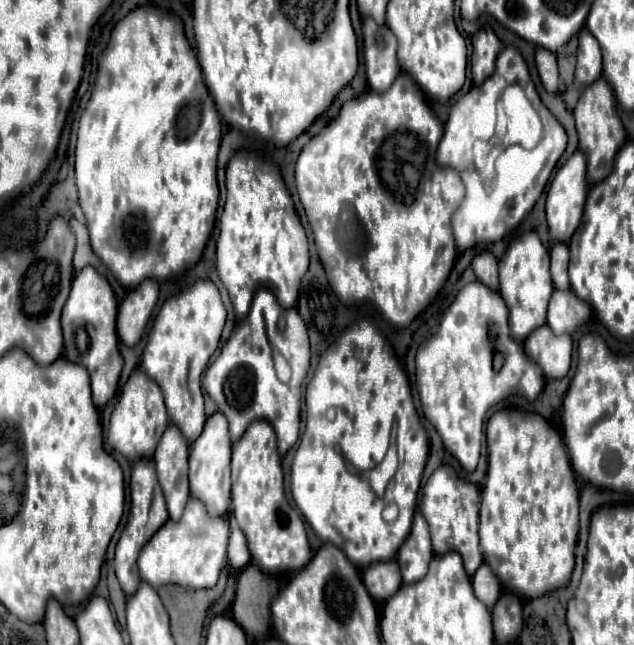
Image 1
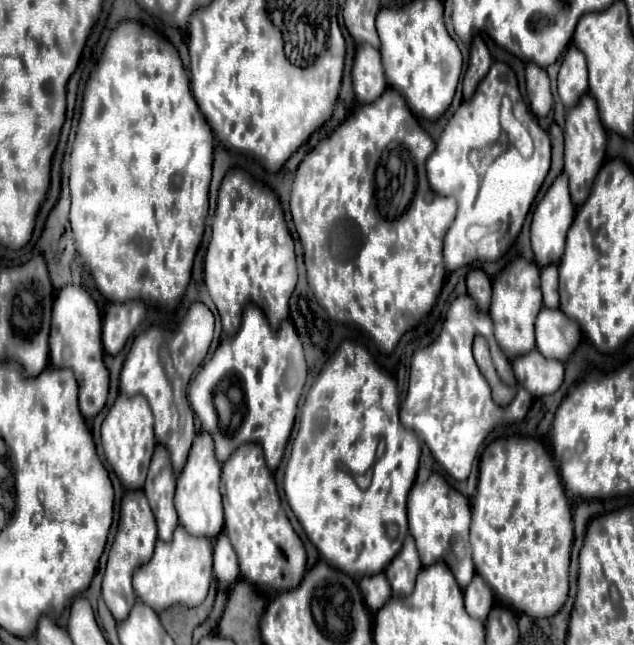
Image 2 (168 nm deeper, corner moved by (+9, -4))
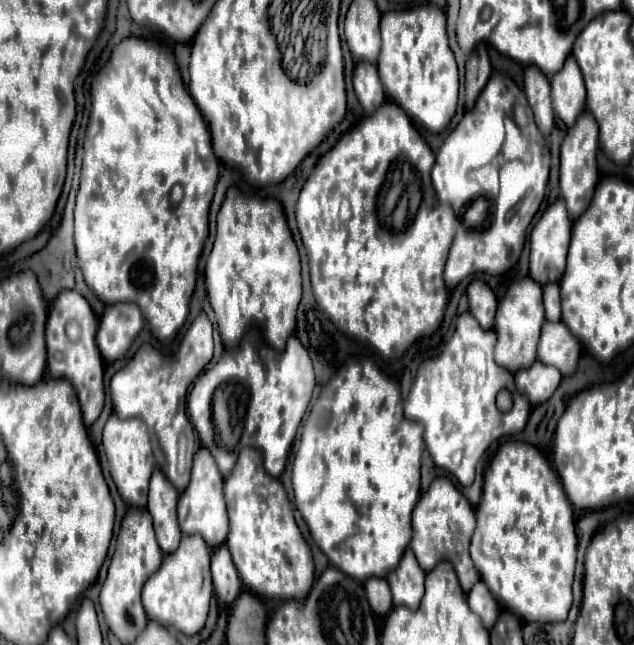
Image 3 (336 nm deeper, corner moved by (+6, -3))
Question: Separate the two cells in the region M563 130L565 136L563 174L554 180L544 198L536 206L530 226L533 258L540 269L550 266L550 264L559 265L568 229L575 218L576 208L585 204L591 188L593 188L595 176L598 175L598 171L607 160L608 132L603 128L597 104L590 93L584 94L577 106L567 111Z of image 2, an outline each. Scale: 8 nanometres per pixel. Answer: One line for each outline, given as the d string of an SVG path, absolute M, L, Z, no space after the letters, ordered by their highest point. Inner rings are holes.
M590 93L584 94L577 106L567 111L563 130L565 146L564 170L562 172L563 175L566 175L571 203L577 208L585 204L591 188L593 188L595 176L598 175L598 171L607 160L606 141L608 132L603 128L597 104L595 104L594 97Z
M562 174L554 180L532 214L532 224L530 226L531 248L534 252L534 261L540 269L550 266L550 264L559 265L563 256L568 229L575 218L575 211L576 207L571 203L569 187L567 187L566 175Z

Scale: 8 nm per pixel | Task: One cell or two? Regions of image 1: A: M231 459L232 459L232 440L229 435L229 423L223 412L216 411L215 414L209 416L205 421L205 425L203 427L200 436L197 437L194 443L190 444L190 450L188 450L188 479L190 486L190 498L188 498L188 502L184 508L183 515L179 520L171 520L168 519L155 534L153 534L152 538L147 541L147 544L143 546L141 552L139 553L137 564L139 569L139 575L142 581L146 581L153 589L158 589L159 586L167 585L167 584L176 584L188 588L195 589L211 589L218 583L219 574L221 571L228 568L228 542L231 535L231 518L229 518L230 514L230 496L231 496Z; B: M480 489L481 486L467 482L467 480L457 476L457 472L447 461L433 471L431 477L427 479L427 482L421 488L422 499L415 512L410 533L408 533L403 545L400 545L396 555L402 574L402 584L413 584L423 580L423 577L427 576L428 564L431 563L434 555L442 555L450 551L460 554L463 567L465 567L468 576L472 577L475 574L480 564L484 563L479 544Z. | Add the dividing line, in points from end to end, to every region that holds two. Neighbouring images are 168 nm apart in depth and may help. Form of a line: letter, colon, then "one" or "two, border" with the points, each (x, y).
A: two, border (190, 495), (195, 495), (212, 515), (228, 516)
B: two, border (417, 509), (422, 513), (428, 525), (434, 554)

